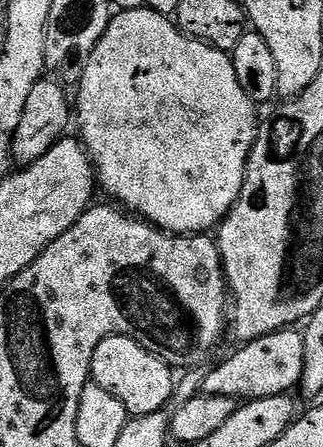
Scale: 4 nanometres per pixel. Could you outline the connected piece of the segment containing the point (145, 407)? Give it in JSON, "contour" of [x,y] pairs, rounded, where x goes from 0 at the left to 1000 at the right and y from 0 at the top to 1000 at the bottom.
{"contour":[[[337,754],[297,776],[279,814],[279,852],[322,866],[322,875],[359,884],[384,902],[393,926],[418,933],[505,922],[526,888],[545,879],[545,834],[471,785],[458,785],[406,754]]]}

